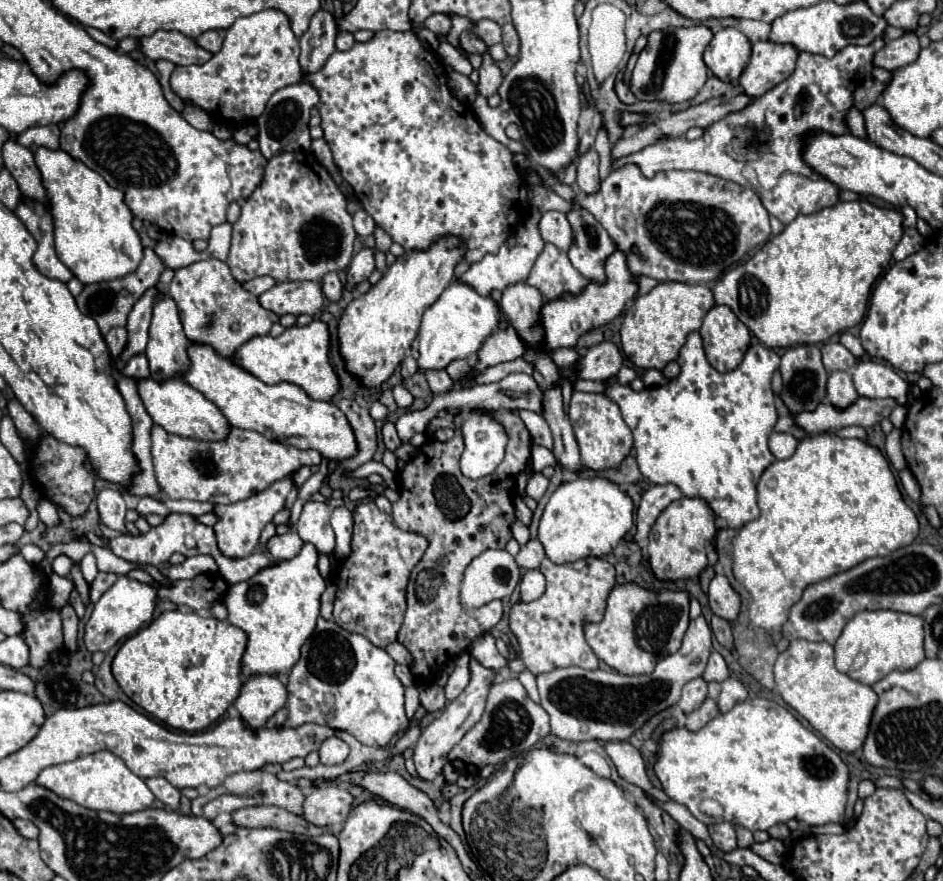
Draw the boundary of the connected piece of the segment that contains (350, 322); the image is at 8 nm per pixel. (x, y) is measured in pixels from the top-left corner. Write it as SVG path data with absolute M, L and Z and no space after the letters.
M444 237L440 239L440 243L434 243L428 251L406 253L404 257L398 257L394 265L388 267L384 277L366 295L354 299L344 309L338 321L338 349L346 363L346 371L354 375L362 387L378 387L394 373L394 369L400 365L406 351L410 349L412 341L416 339L424 311L440 297L440 293L452 281L454 267L462 257L464 257L464 245L456 237Z

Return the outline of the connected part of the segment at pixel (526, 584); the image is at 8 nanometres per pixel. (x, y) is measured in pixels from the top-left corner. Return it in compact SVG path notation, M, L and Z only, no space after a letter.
M538 569L526 571L520 581L520 601L530 603L530 601L542 597L544 591L546 591L546 577Z

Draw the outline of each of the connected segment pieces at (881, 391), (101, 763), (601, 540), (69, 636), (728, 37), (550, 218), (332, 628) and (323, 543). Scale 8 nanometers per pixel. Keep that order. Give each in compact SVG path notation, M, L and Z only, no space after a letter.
M862 359L852 371L852 379L860 397L870 399L894 397L898 403L904 405L908 383L902 377L898 377L898 373L892 367L876 363L872 359Z
M98 751L94 755L78 757L76 761L46 767L40 771L36 783L44 789L50 789L62 799L72 799L82 807L94 811L112 811L116 815L144 811L154 801L154 795L148 785L138 775L134 775L120 757L110 751Z
M594 477L562 483L550 497L538 525L538 541L546 557L556 563L574 563L586 557L602 557L612 553L618 541L630 531L634 523L632 499L618 489L618 485Z
M72 605L62 609L62 627L64 627L64 647L66 651L76 651L76 635L78 635L78 617Z
M726 27L718 31L706 47L704 63L718 79L734 83L748 63L750 47L752 45L744 33L734 27Z
M546 211L540 219L540 233L544 241L556 245L562 251L568 251L572 245L572 227L566 219L566 213Z
M318 617L314 633L304 643L302 657L288 677L286 727L318 723L348 731L364 745L386 747L408 727L408 717L404 713L404 685L396 677L394 665L394 659L366 637L348 633L334 621Z
M308 501L296 523L296 533L304 543L312 543L318 553L330 555L334 551L334 531L330 527L332 509L326 503Z

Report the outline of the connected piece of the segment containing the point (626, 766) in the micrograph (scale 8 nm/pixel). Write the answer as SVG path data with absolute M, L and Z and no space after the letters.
M608 741L608 743L604 743L604 749L610 755L610 759L616 765L622 779L638 785L640 789L644 789L658 801L668 801L668 795L650 783L642 755L634 745L630 745L628 741Z

